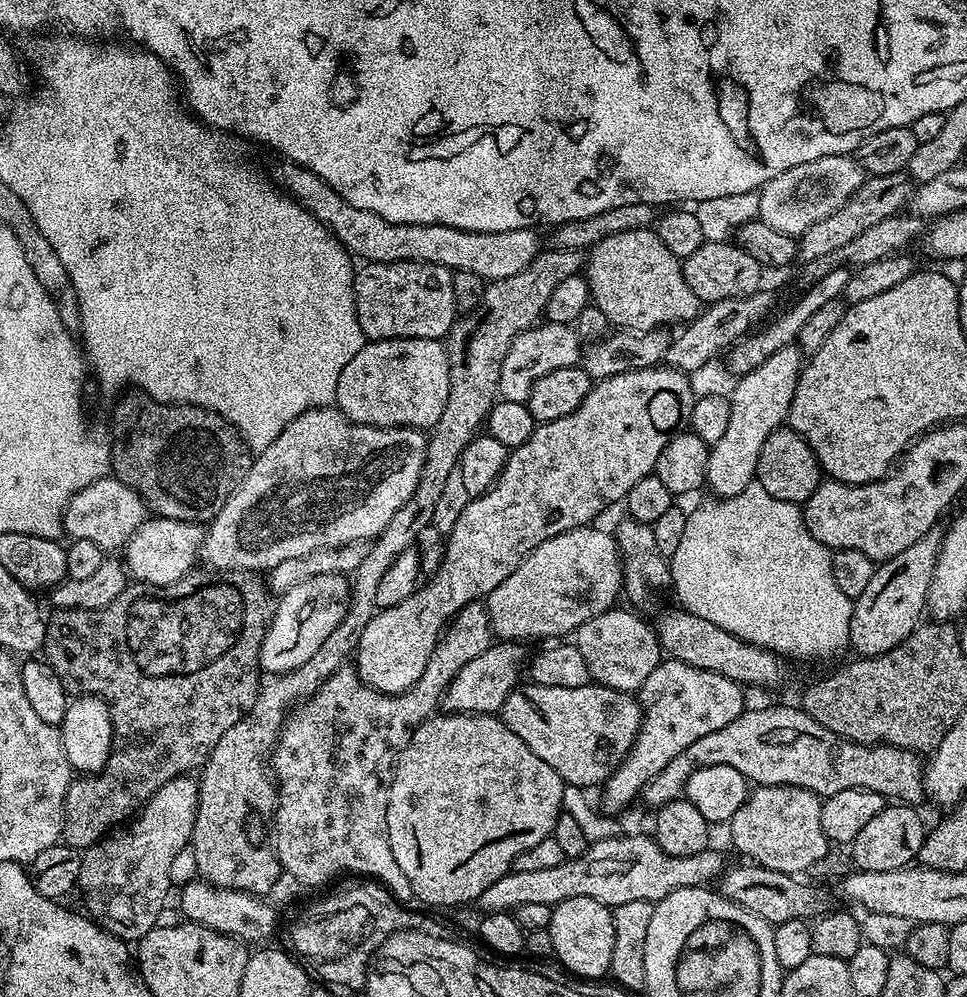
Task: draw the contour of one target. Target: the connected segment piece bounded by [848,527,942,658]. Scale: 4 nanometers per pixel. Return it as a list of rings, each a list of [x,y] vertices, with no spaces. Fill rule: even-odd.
[[[931,528],[925,536],[918,538],[918,542],[914,542],[914,546],[906,546],[902,554],[883,561],[875,569],[866,590],[854,600],[852,606],[848,642],[857,657],[871,658],[886,654],[920,627],[920,615],[925,615],[928,607],[928,591],[934,578],[941,539],[941,529]]]

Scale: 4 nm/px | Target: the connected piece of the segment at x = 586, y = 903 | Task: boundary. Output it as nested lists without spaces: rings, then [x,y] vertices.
[[[566,898],[552,908],[547,930],[553,940],[555,958],[577,978],[599,981],[609,975],[614,954],[614,922],[607,904],[594,902],[594,898]]]

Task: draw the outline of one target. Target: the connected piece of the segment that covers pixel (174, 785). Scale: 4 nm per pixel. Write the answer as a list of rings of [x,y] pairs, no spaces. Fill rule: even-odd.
[[[191,775],[178,776],[158,789],[131,823],[83,853],[79,891],[84,891],[89,902],[97,904],[112,919],[106,927],[121,940],[138,942],[161,923],[160,911],[168,896],[168,875],[176,855],[189,847],[199,797],[199,783]]]

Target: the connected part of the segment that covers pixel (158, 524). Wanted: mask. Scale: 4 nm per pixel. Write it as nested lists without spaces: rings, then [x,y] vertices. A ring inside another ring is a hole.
[[[148,518],[143,525],[131,537],[122,548],[122,563],[127,575],[133,581],[142,584],[157,584],[166,586],[176,584],[189,575],[192,563],[198,560],[202,552],[205,529],[199,523],[191,524],[185,520],[165,520],[163,518]]]

